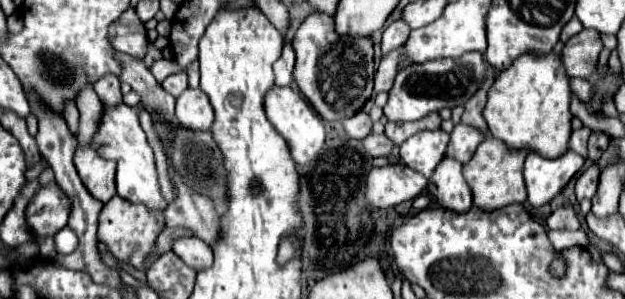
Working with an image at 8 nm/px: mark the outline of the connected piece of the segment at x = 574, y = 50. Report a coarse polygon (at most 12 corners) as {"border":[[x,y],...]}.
{"border":[[583,29],[561,53],[567,73],[587,81],[603,43]]}

